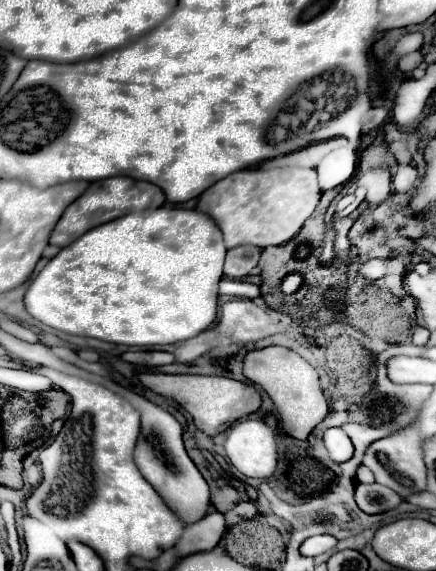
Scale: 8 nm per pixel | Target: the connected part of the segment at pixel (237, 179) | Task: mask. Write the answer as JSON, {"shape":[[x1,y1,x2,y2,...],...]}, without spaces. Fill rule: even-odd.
{"shape":[[277,167,277,169,243,169,211,185,197,203,197,209,215,219,223,231,227,249,239,245,283,245,291,241,305,219,315,211,321,191,317,187,315,169]]}

